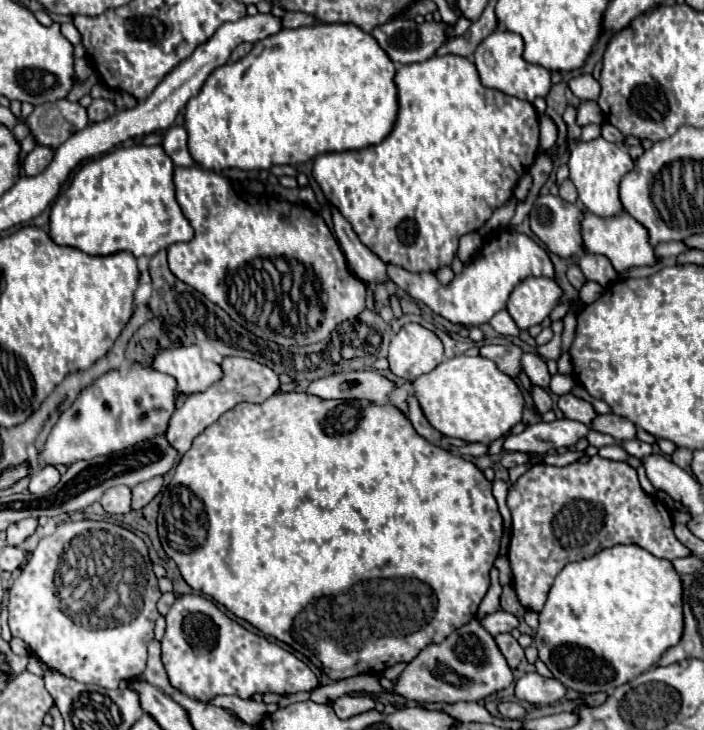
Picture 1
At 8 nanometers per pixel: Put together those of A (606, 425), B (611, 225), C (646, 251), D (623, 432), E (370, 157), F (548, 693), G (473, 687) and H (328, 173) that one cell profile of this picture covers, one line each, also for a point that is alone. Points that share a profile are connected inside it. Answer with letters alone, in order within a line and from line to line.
A D
B C
E H
F
G

